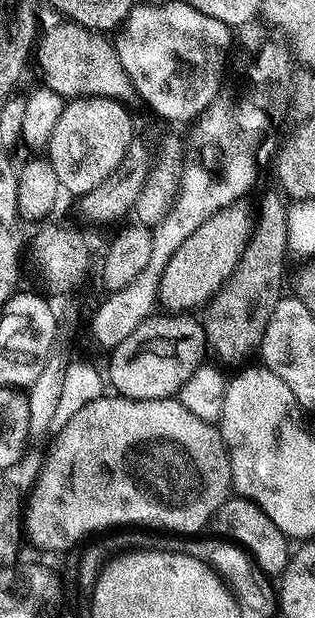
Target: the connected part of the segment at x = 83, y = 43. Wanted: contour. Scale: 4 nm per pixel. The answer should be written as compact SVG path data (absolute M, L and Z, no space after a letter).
M69 19L61 23L63 25L56 25L43 37L41 35L36 45L38 65L42 68L43 79L46 80L43 81L45 88L52 89L67 99L107 97L113 101L121 101L127 107L133 106L133 101L136 101L134 84L116 55L113 40Z

